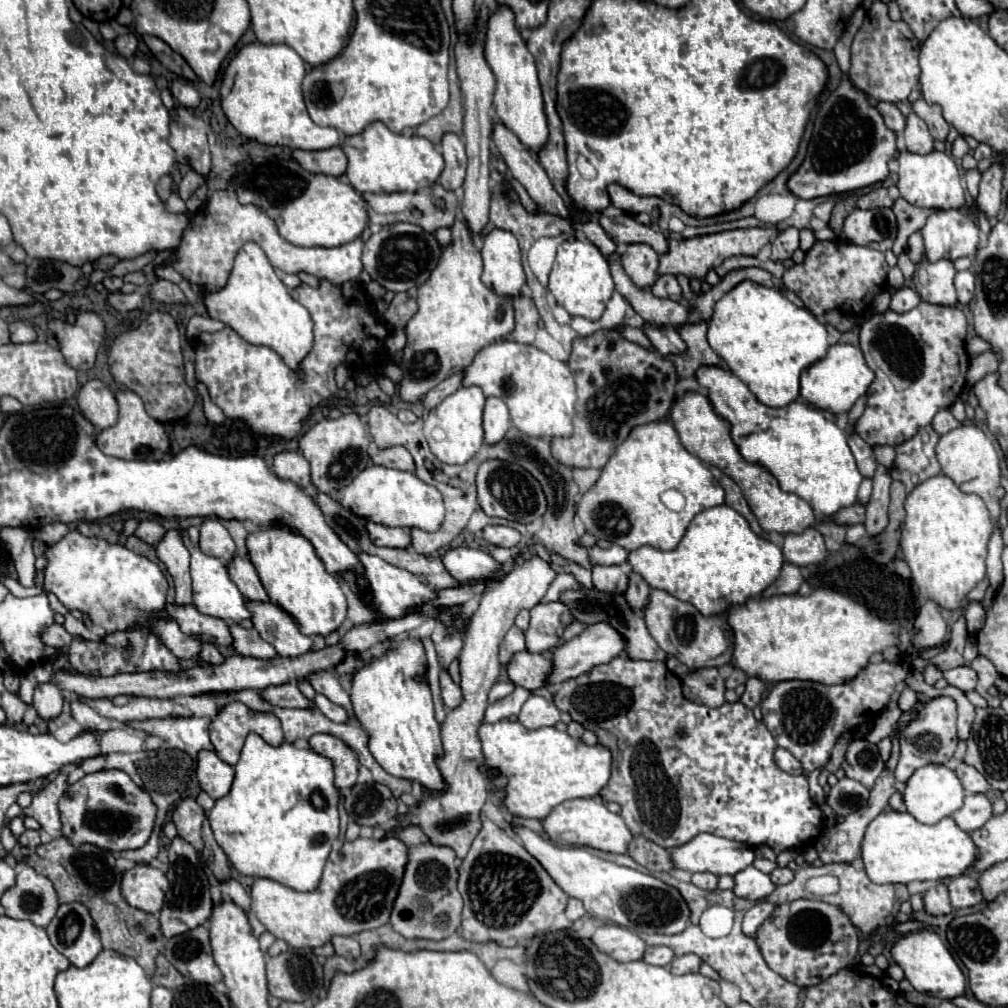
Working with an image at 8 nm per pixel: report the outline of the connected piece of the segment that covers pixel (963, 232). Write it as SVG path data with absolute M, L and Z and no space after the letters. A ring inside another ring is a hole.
M940 210L934 212L922 228L926 258L930 262L948 258L972 258L978 250L980 230L970 216L962 210Z

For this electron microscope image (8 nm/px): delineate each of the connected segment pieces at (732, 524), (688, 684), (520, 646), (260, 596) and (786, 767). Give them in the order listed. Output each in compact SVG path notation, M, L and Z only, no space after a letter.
M714 506L700 512L688 526L682 542L674 550L658 550L642 546L628 554L628 562L650 588L660 588L672 596L686 600L704 616L724 614L730 606L744 604L770 586L782 568L782 550L756 536L748 522L730 506Z
M702 668L688 674L682 680L684 696L694 704L704 706L722 706L724 700L724 680L716 668Z
M512 626L508 630L508 634L504 636L504 642L500 644L500 664L506 666L510 662L510 656L524 652L526 650L526 642L524 642L524 632L516 626Z
M234 556L234 560L228 564L228 572L230 572L230 578L234 580L234 584L238 586L238 590L248 598L248 600L254 600L254 602L270 602L258 574L256 574L256 568L252 566L250 560L244 560L240 556Z
M784 748L776 750L776 764L778 764L778 768L782 768L788 774L804 774L802 764L798 764L798 760L794 760L794 756L790 752L786 752Z

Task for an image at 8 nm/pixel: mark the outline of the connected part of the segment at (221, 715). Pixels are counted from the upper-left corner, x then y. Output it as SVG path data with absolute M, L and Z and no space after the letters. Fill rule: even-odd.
M230 702L226 706L222 706L216 714L216 718L210 722L210 740L214 744L214 750L216 754L228 762L228 764L236 764L238 758L240 758L240 750L244 746L244 740L248 736L248 732L256 732L260 734L268 744L282 744L284 740L284 734L282 734L282 726L280 726L280 720L272 714L272 712L254 712L250 708L246 708L246 704L242 702Z

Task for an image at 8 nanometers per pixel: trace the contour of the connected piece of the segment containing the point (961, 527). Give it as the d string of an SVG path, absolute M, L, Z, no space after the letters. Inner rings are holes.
M938 474L918 484L908 494L904 508L906 522L900 548L920 596L938 602L946 610L960 608L966 594L986 572L986 546L994 530L986 504L980 496L960 492L948 476Z

